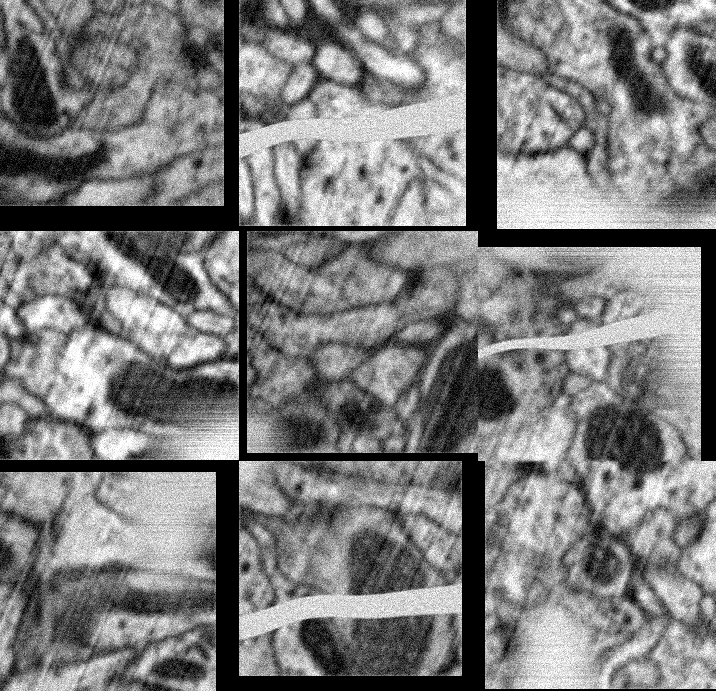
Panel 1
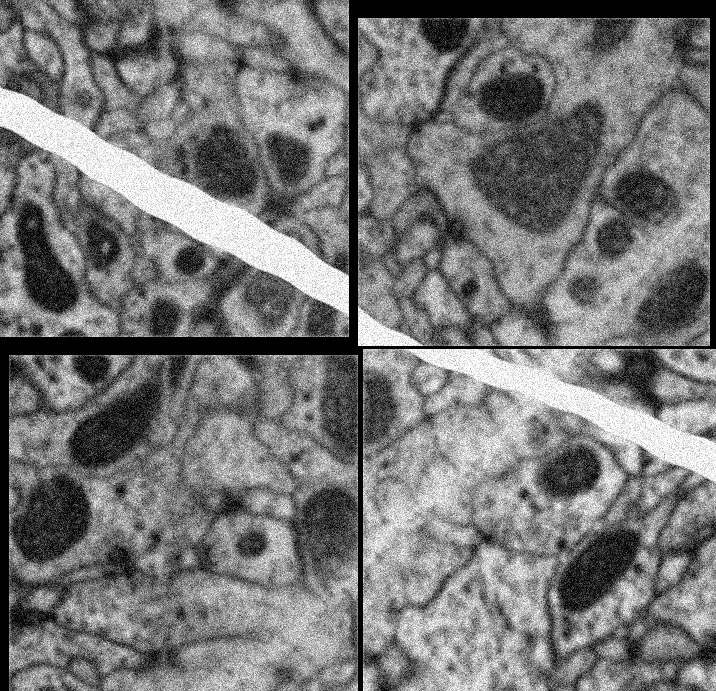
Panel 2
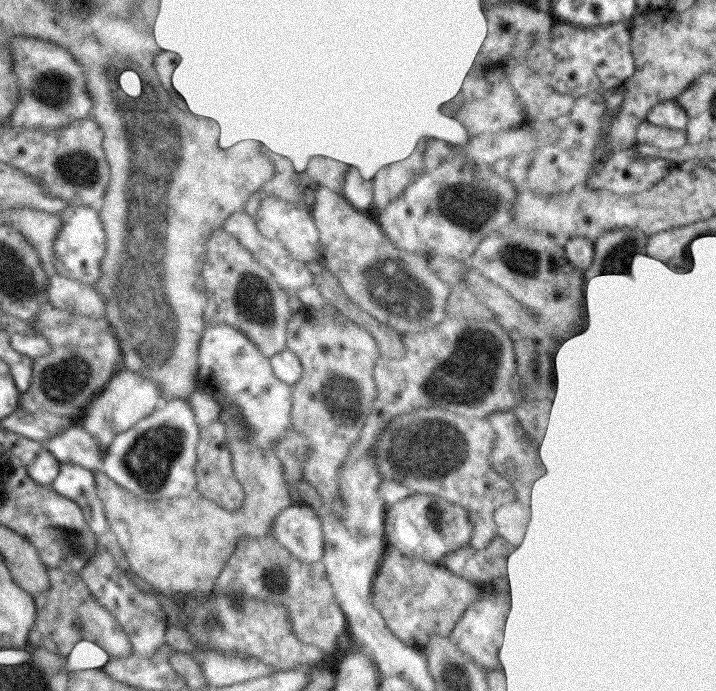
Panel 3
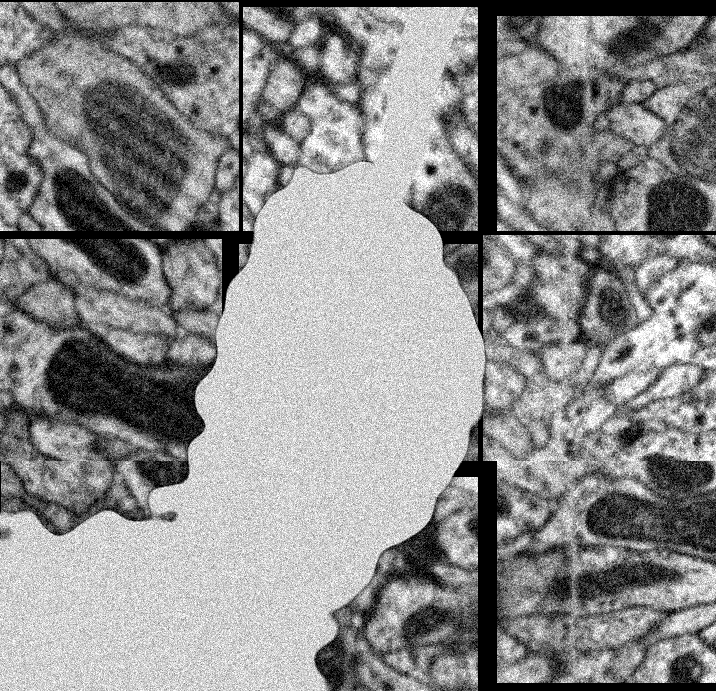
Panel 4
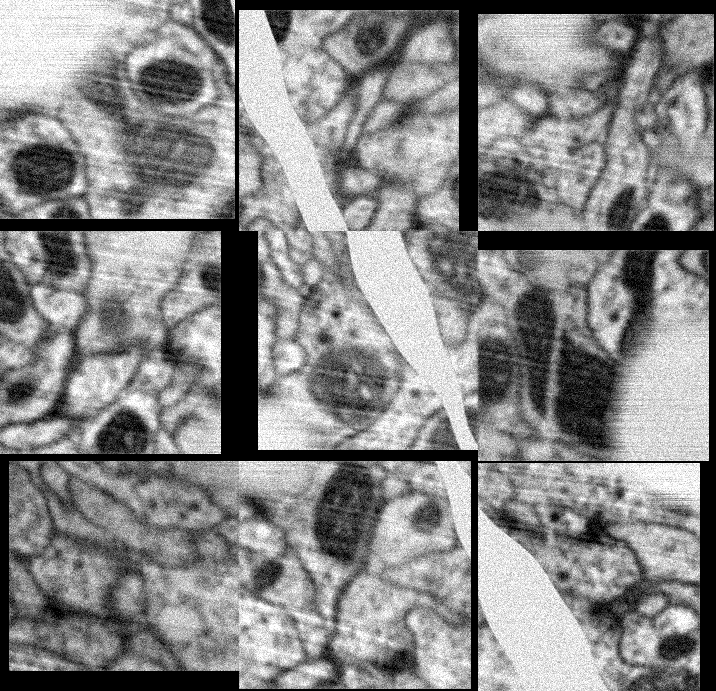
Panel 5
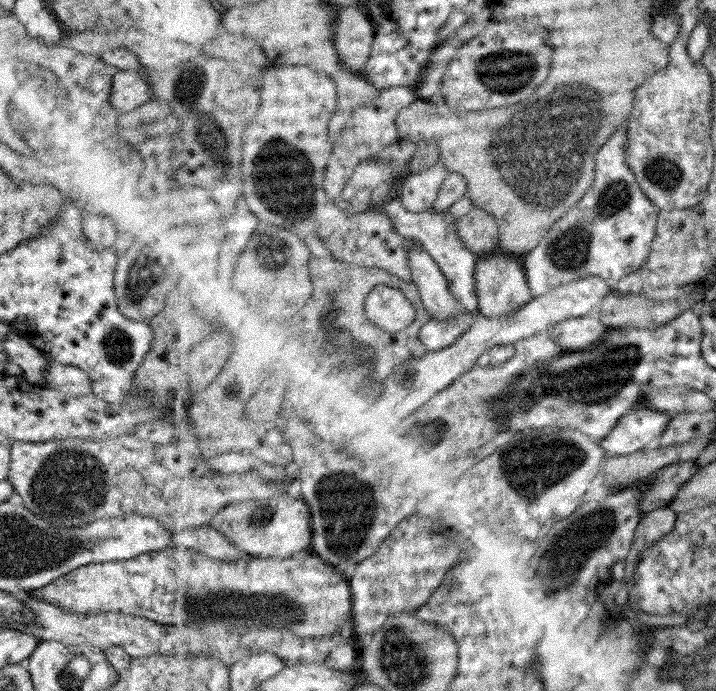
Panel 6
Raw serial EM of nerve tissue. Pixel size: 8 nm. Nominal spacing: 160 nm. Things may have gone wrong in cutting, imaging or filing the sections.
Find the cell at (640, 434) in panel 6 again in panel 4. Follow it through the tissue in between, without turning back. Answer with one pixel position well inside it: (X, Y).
(65, 442)

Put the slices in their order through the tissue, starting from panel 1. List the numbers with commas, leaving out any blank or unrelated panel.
1, 4, 6, 2, 5, 3

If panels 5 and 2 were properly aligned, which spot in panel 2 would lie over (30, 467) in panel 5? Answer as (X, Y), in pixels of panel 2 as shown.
(665, 483)

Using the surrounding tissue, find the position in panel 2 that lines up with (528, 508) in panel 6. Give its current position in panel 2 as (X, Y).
(543, 527)

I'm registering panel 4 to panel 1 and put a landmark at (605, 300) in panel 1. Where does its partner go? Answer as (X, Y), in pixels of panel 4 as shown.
(665, 87)

